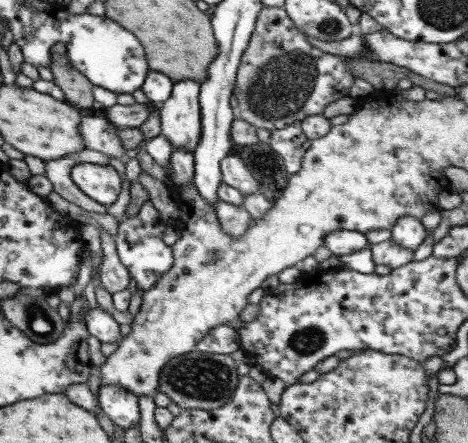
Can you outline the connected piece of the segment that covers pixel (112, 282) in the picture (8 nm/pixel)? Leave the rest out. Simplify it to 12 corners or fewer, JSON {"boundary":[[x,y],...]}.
{"boundary":[[102,228],[100,287],[114,295],[130,276],[118,259],[112,237]]}

